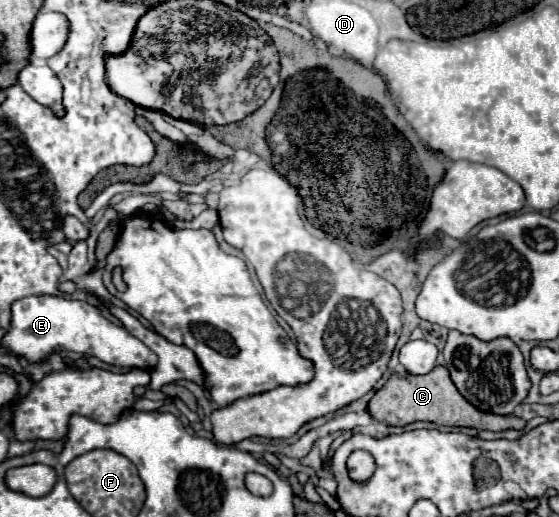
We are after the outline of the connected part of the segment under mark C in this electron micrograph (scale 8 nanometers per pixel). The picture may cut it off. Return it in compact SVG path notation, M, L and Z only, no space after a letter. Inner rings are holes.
M436 366L430 374L424 374L424 376L404 374L404 376L388 380L388 384L372 396L368 410L378 422L390 424L390 426L406 426L406 424L424 420L424 422L434 422L440 426L468 426L468 428L478 428L478 430L500 432L500 430L508 430L508 428L522 430L526 424L522 418L518 418L514 414L496 416L490 412L480 412L478 408L468 404L468 400L464 396L460 396L456 386L452 384L450 374L444 366Z

